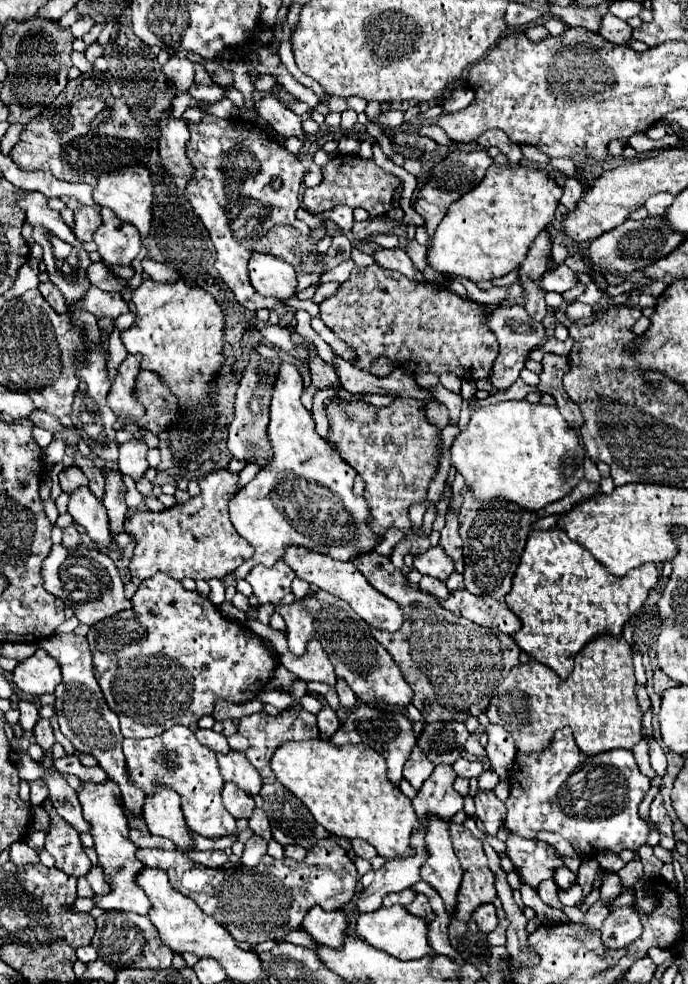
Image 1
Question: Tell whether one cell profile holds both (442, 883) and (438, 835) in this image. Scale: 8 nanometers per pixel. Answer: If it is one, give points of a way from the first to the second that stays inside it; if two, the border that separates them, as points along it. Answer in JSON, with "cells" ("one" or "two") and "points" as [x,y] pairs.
{"cells":"one","points":[[441,860]]}

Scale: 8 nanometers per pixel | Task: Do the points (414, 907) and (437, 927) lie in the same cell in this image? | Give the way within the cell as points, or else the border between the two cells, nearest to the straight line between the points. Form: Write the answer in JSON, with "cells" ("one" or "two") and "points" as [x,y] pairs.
{"cells":"two","points":[[416,893],[424,894],[428,898],[429,904],[431,905],[433,912],[435,913],[435,919],[431,923],[428,923]]}

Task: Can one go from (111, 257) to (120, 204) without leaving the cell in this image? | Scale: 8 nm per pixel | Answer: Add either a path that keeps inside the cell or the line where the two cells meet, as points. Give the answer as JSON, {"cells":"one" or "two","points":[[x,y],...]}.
{"cells":"two","points":[[100,206],[110,208],[117,215],[117,218],[120,218],[123,222],[128,222],[130,225],[135,226],[142,240]]}

